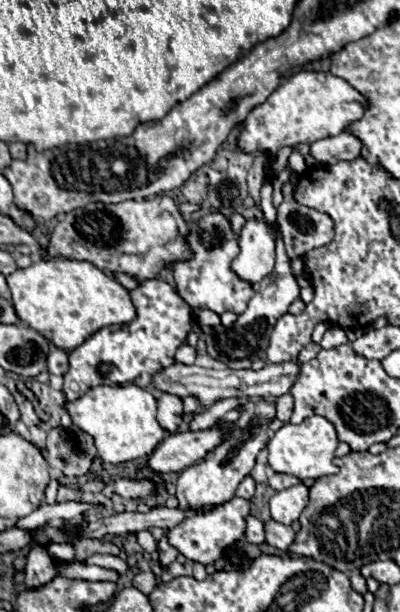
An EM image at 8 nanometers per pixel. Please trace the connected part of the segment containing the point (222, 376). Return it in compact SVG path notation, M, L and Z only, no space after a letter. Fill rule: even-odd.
M201 355L201 364L182 365L182 363L174 363L172 367L160 371L158 375L154 375L154 387L178 397L186 397L186 395L196 395L200 399L200 403L204 407L214 405L220 399L226 397L250 397L250 399L258 399L258 397L278 397L290 391L290 387L294 385L296 377L298 377L300 367L294 361L288 363L268 363L264 369L260 371L252 371L252 369L231 369L226 367L224 363L213 359L208 355Z

